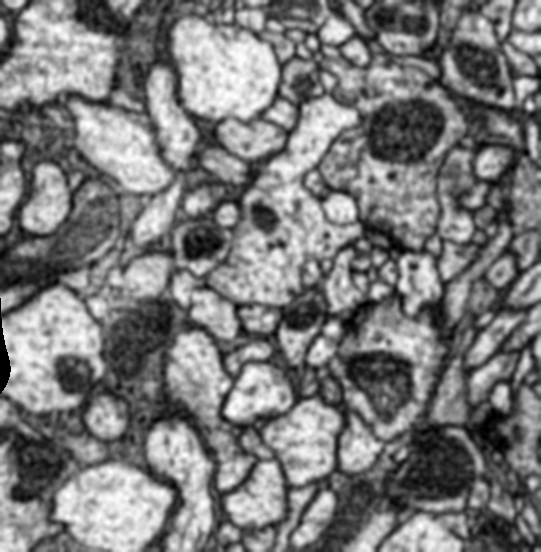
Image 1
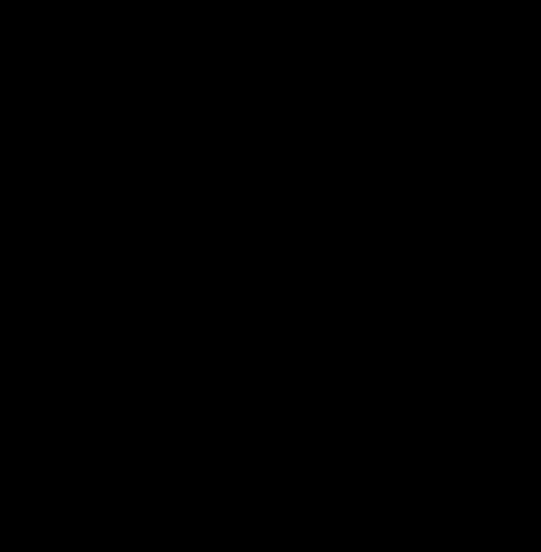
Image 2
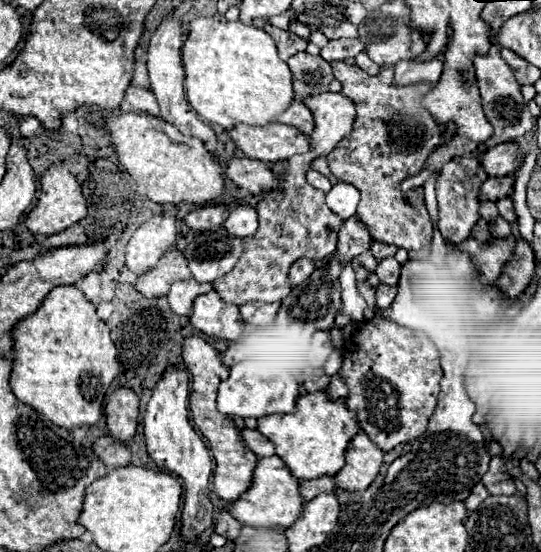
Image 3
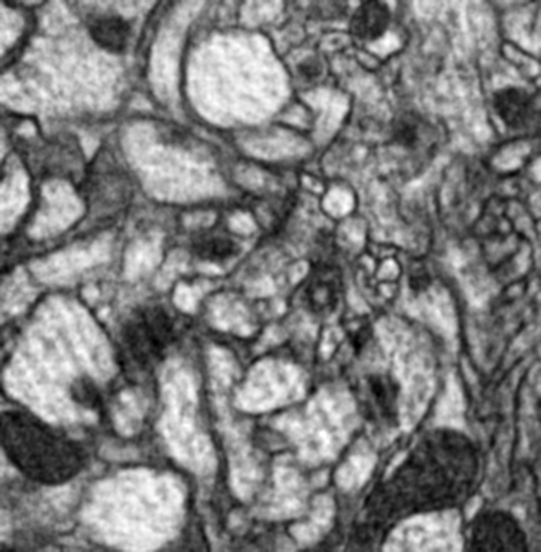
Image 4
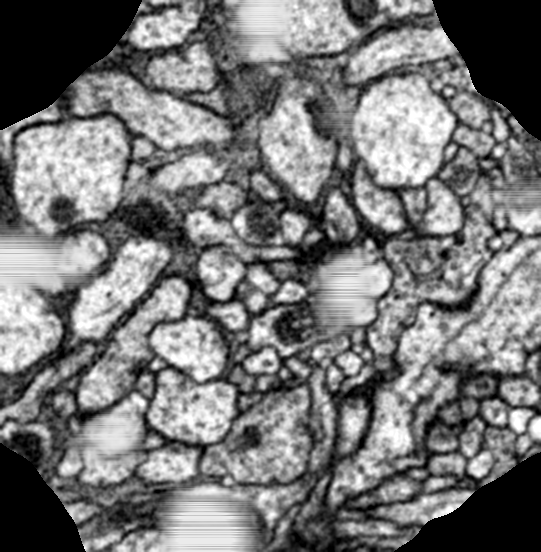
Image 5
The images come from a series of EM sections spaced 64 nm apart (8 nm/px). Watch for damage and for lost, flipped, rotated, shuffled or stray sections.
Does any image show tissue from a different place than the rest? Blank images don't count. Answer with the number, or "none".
none

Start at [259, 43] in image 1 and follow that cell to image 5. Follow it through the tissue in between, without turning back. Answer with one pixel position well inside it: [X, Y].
[399, 131]

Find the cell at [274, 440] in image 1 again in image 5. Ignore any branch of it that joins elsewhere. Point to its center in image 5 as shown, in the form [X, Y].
[198, 416]

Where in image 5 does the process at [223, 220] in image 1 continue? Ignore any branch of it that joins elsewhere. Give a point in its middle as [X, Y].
[294, 224]

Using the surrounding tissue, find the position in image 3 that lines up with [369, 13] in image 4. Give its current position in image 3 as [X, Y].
[374, 22]

